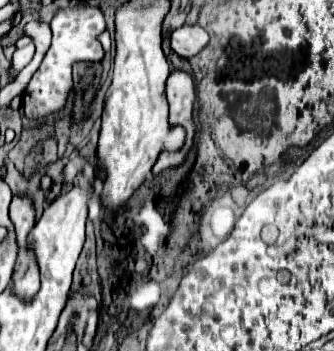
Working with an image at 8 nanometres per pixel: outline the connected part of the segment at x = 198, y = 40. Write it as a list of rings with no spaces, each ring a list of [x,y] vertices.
[[[183,26],[171,32],[171,48],[181,58],[197,56],[209,44],[209,34],[201,26]]]

